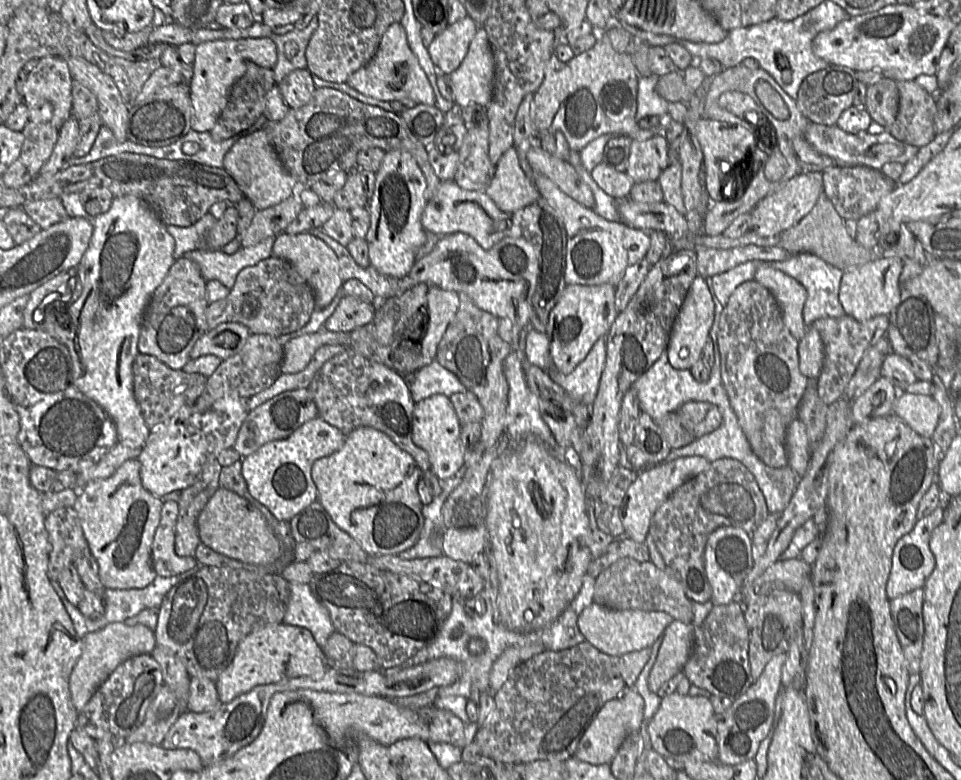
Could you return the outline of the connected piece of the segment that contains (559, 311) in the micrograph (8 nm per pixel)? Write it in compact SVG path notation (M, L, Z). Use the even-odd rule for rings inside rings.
M567 285L559 301L552 309L546 335L550 342L550 356L554 367L568 374L588 355L597 340L607 335L620 313L615 306L616 287L600 285Z

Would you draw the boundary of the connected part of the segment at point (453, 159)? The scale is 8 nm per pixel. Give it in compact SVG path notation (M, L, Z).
M444 125L434 140L426 146L429 162L436 176L443 182L453 180L459 155L454 149L454 136Z

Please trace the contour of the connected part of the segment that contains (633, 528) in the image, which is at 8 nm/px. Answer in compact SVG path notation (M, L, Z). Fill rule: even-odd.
M701 456L680 457L650 465L638 473L636 480L628 487L620 506L619 516L629 538L644 543L651 518L659 506L683 483L705 471L712 462Z

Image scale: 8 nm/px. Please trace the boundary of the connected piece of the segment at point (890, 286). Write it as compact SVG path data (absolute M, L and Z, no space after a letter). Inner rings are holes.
M875 256L868 263L843 270L839 289L839 301L844 314L858 321L866 321L878 315L888 315L900 300L899 277L903 269L900 257Z

